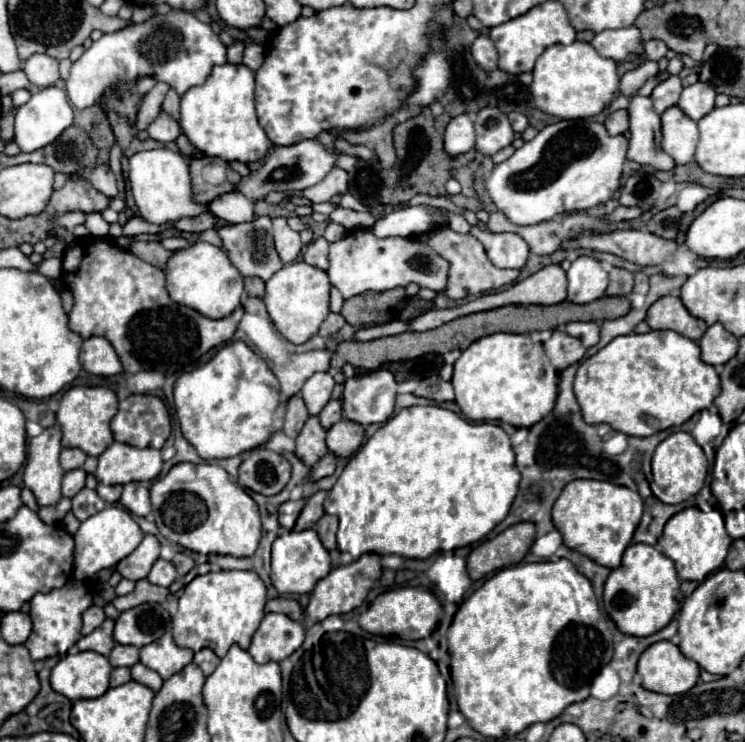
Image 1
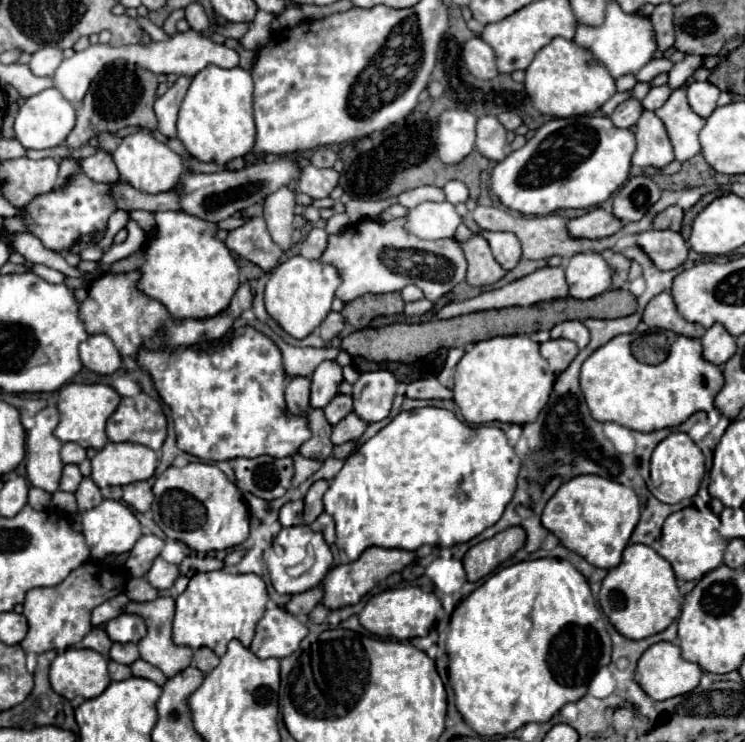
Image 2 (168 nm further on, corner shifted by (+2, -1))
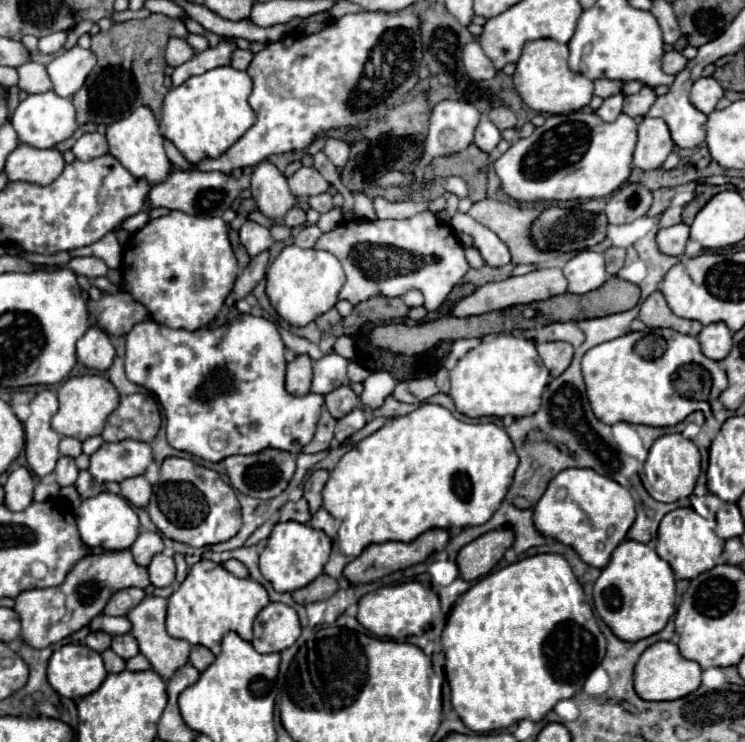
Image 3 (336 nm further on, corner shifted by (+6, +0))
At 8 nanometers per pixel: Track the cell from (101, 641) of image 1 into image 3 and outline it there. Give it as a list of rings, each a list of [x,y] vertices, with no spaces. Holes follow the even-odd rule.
[[[91,632],[85,640],[85,644],[97,652],[105,652],[111,646],[111,636],[107,632]]]

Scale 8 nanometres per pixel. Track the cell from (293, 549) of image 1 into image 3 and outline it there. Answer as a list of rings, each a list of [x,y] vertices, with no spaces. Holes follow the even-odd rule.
[[[277,522],[259,558],[259,568],[277,592],[293,592],[297,588],[307,586],[319,574],[323,574],[323,566],[327,564],[329,552],[331,538],[323,534],[323,530],[315,530],[309,524],[301,522]]]

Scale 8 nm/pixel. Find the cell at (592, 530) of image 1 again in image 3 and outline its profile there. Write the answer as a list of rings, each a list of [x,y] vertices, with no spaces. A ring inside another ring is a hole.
[[[567,468],[549,482],[533,510],[533,522],[543,536],[571,546],[589,566],[605,568],[611,560],[611,552],[623,542],[627,530],[635,522],[635,502],[631,492],[615,480],[589,468]]]

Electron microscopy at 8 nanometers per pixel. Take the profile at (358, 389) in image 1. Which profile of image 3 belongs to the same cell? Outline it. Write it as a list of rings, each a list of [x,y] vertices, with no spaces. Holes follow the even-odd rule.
[[[385,370],[373,372],[373,374],[363,382],[365,390],[363,390],[363,394],[361,394],[361,402],[363,402],[365,406],[379,408],[379,406],[383,404],[383,400],[393,392],[395,384],[397,384],[397,382],[393,380],[393,376],[391,376],[389,372],[385,372]]]

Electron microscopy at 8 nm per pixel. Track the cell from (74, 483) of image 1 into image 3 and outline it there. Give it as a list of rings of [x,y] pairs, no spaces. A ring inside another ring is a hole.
[[[61,456],[61,458],[57,460],[55,478],[57,478],[57,484],[59,484],[59,486],[71,486],[71,484],[77,480],[77,474],[79,474],[79,470],[77,470],[73,458]]]

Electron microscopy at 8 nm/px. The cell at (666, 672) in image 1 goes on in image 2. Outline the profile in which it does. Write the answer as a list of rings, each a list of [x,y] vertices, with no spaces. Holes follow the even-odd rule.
[[[655,643],[651,645],[639,659],[637,665],[637,683],[641,685],[641,689],[655,701],[665,701],[683,693],[693,691],[699,685],[699,677],[701,677],[703,669],[697,663],[685,661],[681,657],[681,649],[675,643]]]

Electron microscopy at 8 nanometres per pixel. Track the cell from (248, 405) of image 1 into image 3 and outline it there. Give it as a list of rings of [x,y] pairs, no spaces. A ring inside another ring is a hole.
[[[241,314],[241,320],[231,320],[229,324],[221,327],[200,328],[195,332],[187,332],[187,330],[173,330],[167,328],[163,324],[157,322],[139,322],[131,328],[131,332],[127,334],[127,342],[125,342],[125,374],[131,382],[151,390],[159,405],[164,410],[164,416],[167,416],[167,442],[183,452],[189,452],[197,458],[209,460],[209,462],[221,462],[231,454],[255,454],[255,450],[265,450],[265,448],[277,448],[277,450],[287,450],[291,454],[299,454],[303,450],[305,444],[311,442],[317,422],[321,418],[321,410],[325,404],[325,398],[321,394],[305,394],[305,396],[293,396],[285,390],[285,344],[279,336],[277,326],[261,316],[251,316],[251,314]]]

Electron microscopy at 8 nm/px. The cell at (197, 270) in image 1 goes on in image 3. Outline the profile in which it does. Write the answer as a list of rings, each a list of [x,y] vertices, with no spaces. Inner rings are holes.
[[[171,212],[163,218],[151,220],[147,226],[137,230],[127,248],[123,250],[123,284],[121,288],[133,296],[135,302],[143,304],[155,318],[155,322],[169,328],[197,330],[209,324],[221,310],[225,298],[231,294],[240,267],[229,242],[229,226],[219,216],[189,216],[185,212]]]

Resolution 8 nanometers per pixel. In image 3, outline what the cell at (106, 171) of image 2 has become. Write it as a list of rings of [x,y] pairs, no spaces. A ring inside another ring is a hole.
[[[87,132],[87,134],[83,134],[83,136],[75,142],[73,154],[77,156],[77,160],[99,158],[99,156],[107,154],[107,140],[105,140],[105,136],[99,134],[99,132]]]

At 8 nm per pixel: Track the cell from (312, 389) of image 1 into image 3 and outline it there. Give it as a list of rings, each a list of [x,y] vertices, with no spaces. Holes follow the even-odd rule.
[[[335,352],[319,358],[313,362],[313,386],[311,392],[315,394],[329,394],[331,390],[339,388],[347,380],[347,360]]]

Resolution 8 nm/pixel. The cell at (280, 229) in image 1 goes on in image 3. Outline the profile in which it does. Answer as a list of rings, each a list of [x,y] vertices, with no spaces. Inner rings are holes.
[[[269,160],[259,162],[251,172],[251,194],[263,214],[283,220],[287,210],[295,206],[297,198],[287,186],[287,178]]]

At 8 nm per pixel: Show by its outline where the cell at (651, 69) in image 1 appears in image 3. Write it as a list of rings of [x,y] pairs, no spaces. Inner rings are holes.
[[[671,50],[671,52],[667,52],[663,56],[663,70],[667,74],[673,74],[673,76],[679,74],[685,68],[685,64],[687,64],[687,58],[681,52],[677,52],[677,50]]]

